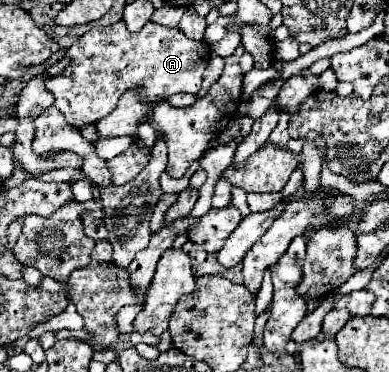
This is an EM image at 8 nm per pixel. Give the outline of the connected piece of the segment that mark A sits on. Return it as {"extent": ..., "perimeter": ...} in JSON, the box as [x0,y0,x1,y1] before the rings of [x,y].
{"extent":[46,21,210,129],"perimeter":[[[124,21],[108,27],[92,27],[68,51],[72,65],[60,77],[46,81],[54,93],[54,105],[66,121],[80,129],[86,123],[96,123],[118,105],[118,99],[128,89],[138,89],[140,99],[158,101],[174,93],[200,91],[202,73],[210,59],[210,47],[204,41],[194,41],[182,35],[180,29],[168,29],[158,23],[146,23],[142,31],[132,33]]]}

